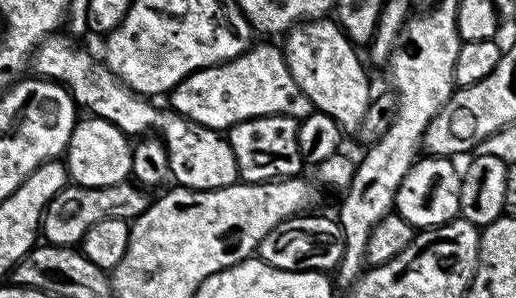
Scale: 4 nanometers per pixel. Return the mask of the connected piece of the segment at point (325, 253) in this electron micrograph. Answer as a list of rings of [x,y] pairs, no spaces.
[[[301,213],[282,221],[260,242],[259,258],[274,265],[274,269],[287,271],[323,271],[332,273],[337,270],[348,248],[339,218],[328,215],[312,215],[316,213]]]

